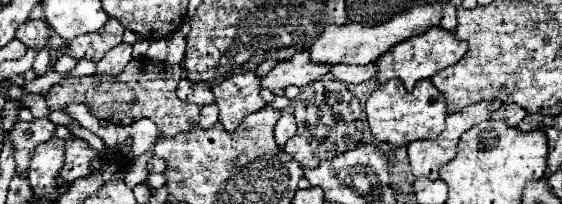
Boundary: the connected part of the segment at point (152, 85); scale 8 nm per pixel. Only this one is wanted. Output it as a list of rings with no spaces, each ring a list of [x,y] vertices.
[[[133,59],[125,67],[121,77],[115,77],[113,81],[101,81],[99,77],[63,79],[51,87],[51,91],[47,93],[47,101],[51,109],[63,109],[71,103],[83,103],[91,111],[91,115],[115,125],[129,125],[137,119],[147,117],[155,121],[163,137],[173,137],[199,125],[199,105],[185,103],[175,93],[177,83],[181,81],[181,71],[181,65]]]

